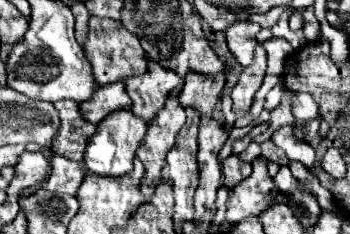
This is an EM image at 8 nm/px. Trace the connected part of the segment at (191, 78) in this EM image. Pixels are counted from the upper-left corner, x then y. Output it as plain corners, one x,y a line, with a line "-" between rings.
189,72
185,76
185,86
179,92
179,102
183,106
197,108
201,114
213,114
213,108
219,102
223,86
225,86
223,72
219,72
215,76

